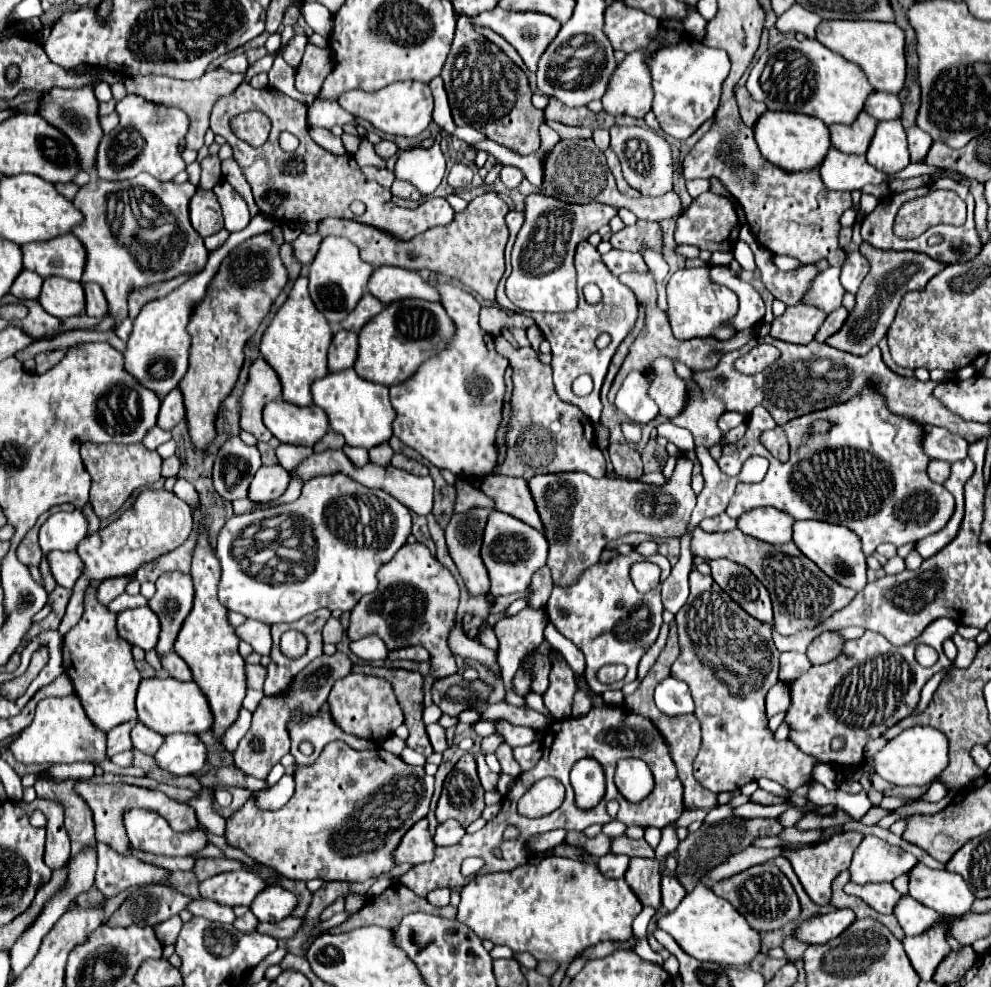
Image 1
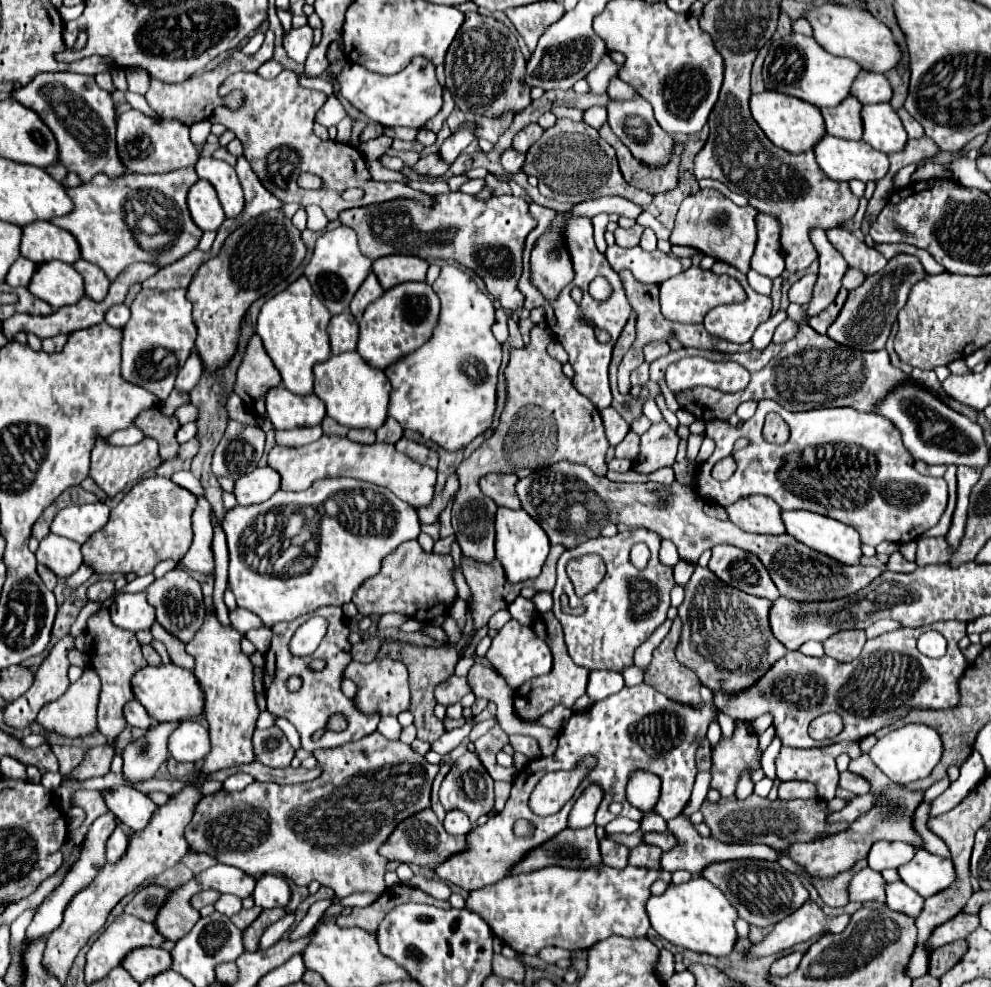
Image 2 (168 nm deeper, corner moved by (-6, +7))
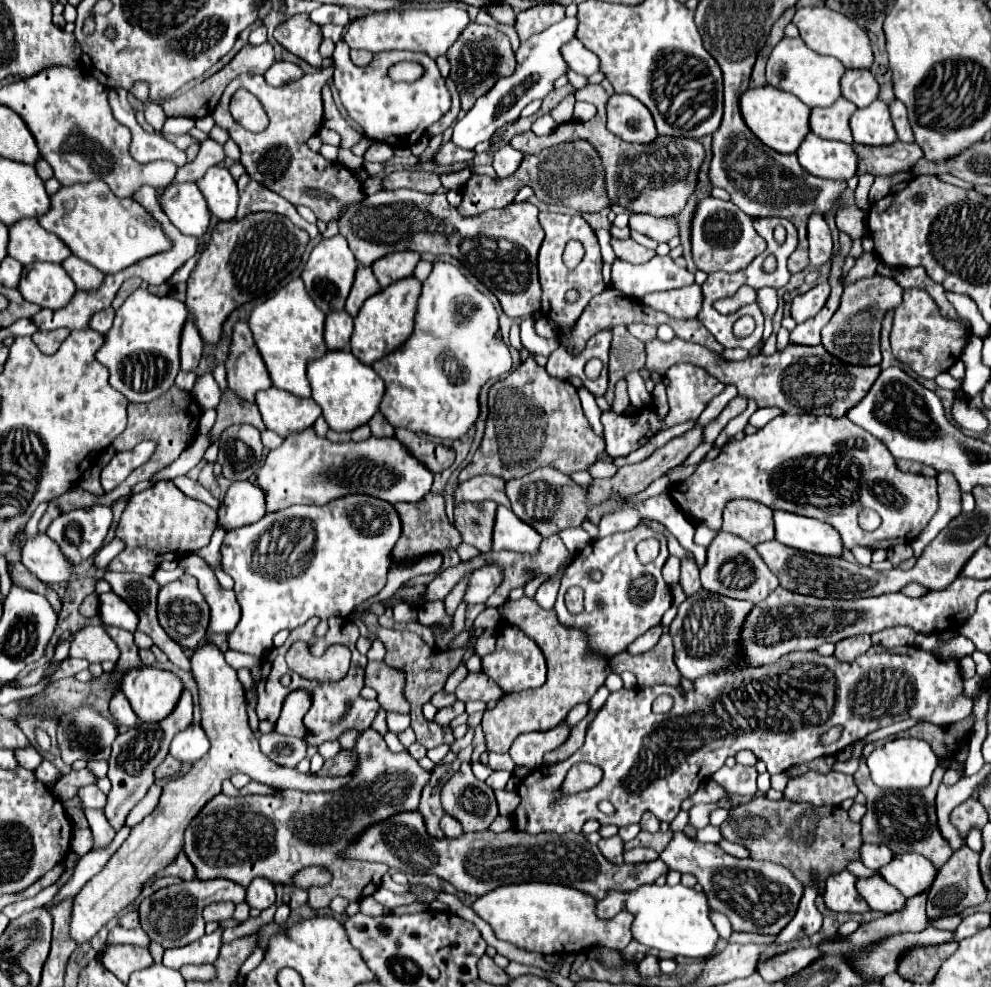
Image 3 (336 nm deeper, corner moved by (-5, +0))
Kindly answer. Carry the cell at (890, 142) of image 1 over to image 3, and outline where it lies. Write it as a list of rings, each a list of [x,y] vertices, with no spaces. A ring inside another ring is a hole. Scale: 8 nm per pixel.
[[[875,100],[867,108],[859,108],[851,116],[851,130],[855,142],[863,146],[889,146],[897,140],[889,108],[881,100]]]

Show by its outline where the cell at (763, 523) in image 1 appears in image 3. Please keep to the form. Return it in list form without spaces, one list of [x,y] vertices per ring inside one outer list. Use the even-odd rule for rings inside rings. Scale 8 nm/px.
[[[731,500],[723,510],[723,530],[741,536],[749,544],[773,540],[773,510],[755,500]]]

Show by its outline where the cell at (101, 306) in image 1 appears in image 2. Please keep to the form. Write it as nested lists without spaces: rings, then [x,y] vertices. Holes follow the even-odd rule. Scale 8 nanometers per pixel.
[[[78,259],[74,261],[74,269],[84,277],[84,291],[90,299],[94,301],[100,301],[106,297],[106,291],[108,291],[108,277],[104,275],[102,269],[98,269],[96,265],[84,261],[84,259]]]

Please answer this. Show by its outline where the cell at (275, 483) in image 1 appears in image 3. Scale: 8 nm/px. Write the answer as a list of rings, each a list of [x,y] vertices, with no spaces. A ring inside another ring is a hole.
[[[233,482],[217,510],[219,524],[223,524],[227,530],[253,524],[265,512],[265,494],[257,484],[251,482]]]

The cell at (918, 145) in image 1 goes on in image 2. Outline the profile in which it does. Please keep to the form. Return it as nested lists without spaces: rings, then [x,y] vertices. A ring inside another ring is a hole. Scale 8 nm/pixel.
[[[904,107],[898,109],[898,115],[900,115],[902,123],[904,123],[904,129],[906,129],[906,133],[908,133],[908,139],[920,139],[920,137],[924,137],[922,125],[920,125]]]

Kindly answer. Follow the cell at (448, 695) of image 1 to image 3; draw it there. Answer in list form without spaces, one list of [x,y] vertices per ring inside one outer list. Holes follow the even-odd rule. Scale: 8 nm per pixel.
[[[441,690],[441,692],[437,692],[437,694],[431,698],[431,704],[433,704],[435,708],[447,708],[447,706],[453,706],[455,700],[457,700],[455,694],[449,694],[449,692]]]

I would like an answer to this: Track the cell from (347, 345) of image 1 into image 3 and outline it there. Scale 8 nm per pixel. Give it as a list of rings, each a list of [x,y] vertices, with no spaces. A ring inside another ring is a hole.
[[[333,312],[325,320],[325,344],[329,350],[345,350],[353,334],[353,318],[347,312]]]

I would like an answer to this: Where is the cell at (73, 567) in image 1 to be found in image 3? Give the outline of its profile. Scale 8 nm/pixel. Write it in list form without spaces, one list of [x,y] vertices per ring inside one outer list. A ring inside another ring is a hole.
[[[41,532],[23,544],[21,562],[45,584],[69,580],[75,568],[75,564],[69,562],[65,554],[61,554],[61,548]]]

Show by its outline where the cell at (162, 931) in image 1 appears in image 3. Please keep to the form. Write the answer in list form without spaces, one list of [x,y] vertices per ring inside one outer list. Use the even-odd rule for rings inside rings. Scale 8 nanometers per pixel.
[[[221,878],[219,880],[191,880],[191,882],[181,882],[181,884],[161,888],[149,898],[145,898],[139,906],[141,928],[147,932],[147,936],[153,942],[161,944],[163,948],[177,948],[177,946],[191,944],[203,936],[205,922],[201,918],[201,912],[209,902],[241,904],[245,902],[245,888],[237,882],[221,880]]]

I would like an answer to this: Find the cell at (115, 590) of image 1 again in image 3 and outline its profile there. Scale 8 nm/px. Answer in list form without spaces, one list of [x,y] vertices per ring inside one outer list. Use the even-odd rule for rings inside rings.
[[[93,592],[93,594],[89,594],[85,600],[83,600],[83,604],[81,604],[81,614],[85,616],[85,618],[91,618],[91,616],[95,616],[97,614],[97,610],[99,610],[99,602],[97,602],[97,594]]]

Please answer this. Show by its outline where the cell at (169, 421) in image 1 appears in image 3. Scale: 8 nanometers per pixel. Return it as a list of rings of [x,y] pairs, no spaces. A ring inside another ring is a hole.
[[[189,316],[181,334],[181,370],[183,372],[197,370],[199,360],[201,360],[201,350],[203,350],[203,340],[197,334],[197,328],[193,326],[191,316]]]

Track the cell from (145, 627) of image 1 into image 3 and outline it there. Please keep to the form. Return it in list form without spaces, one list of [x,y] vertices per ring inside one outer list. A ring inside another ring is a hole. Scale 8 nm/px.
[[[109,592],[101,594],[99,602],[99,616],[107,626],[115,626],[127,632],[137,630],[137,614],[133,614],[133,608],[123,598]]]

